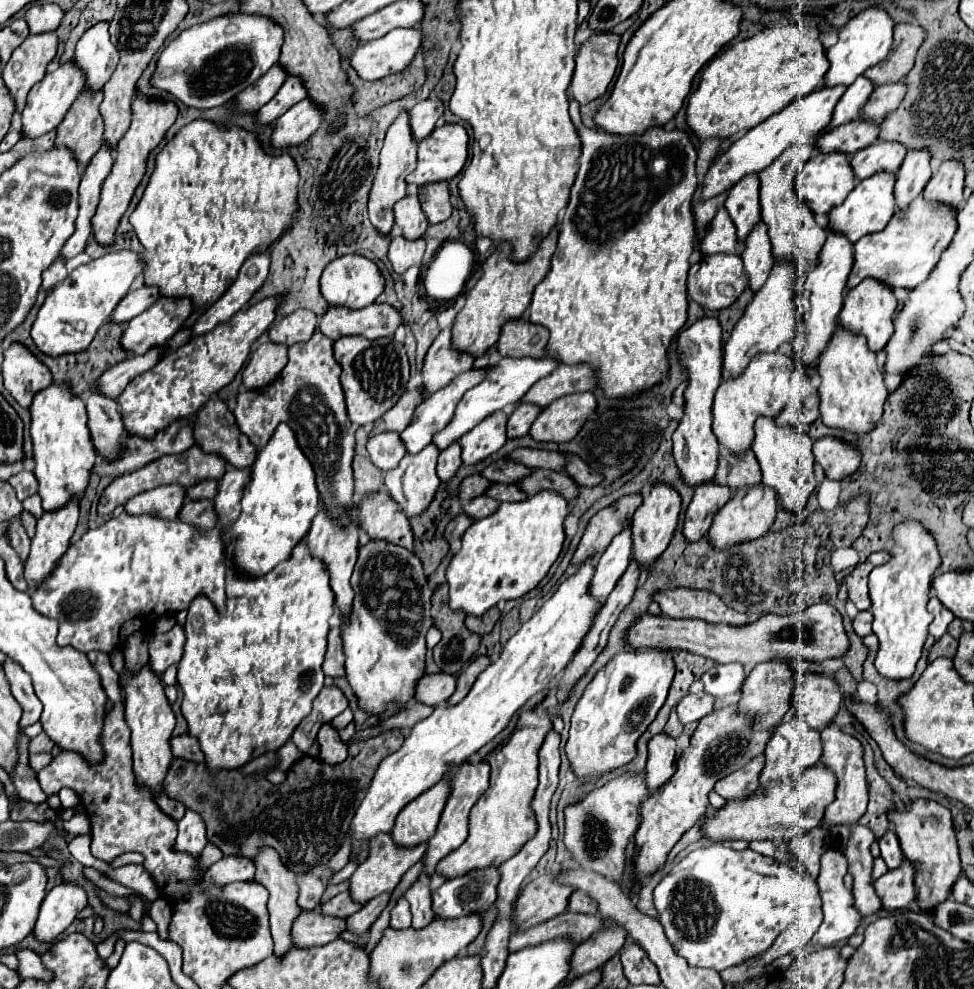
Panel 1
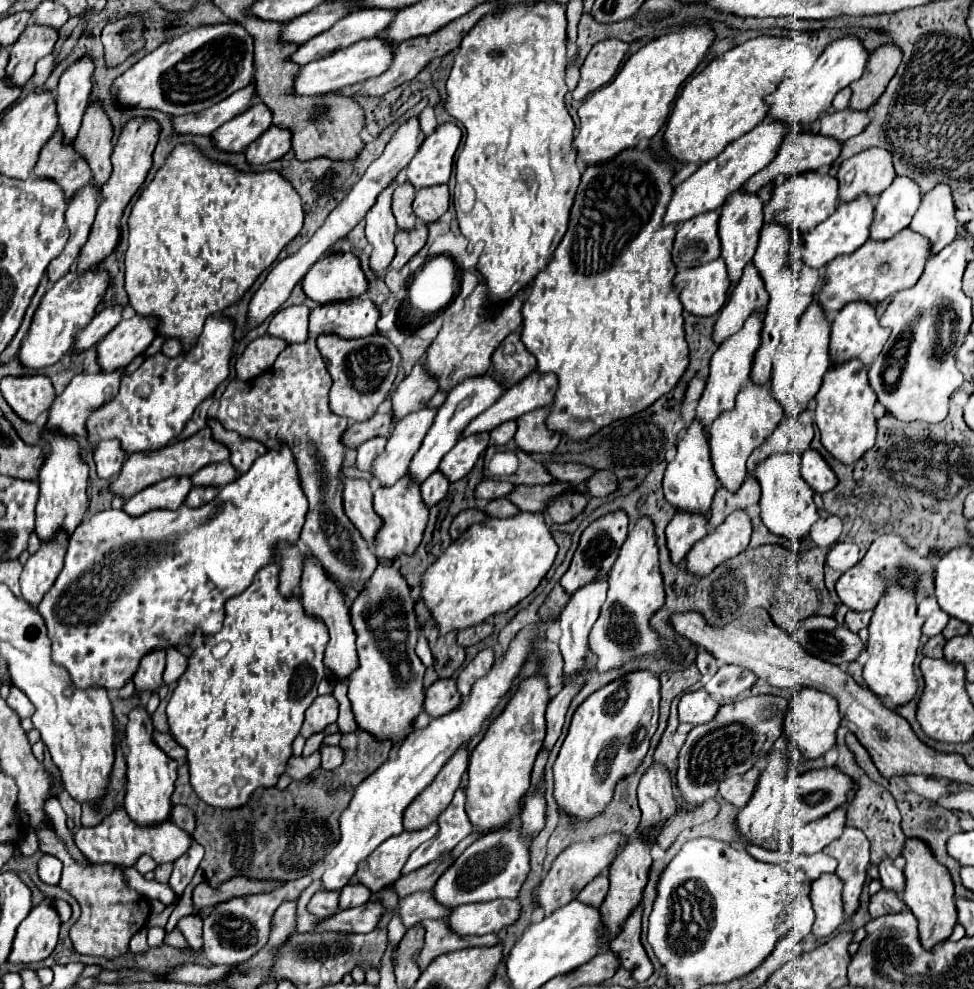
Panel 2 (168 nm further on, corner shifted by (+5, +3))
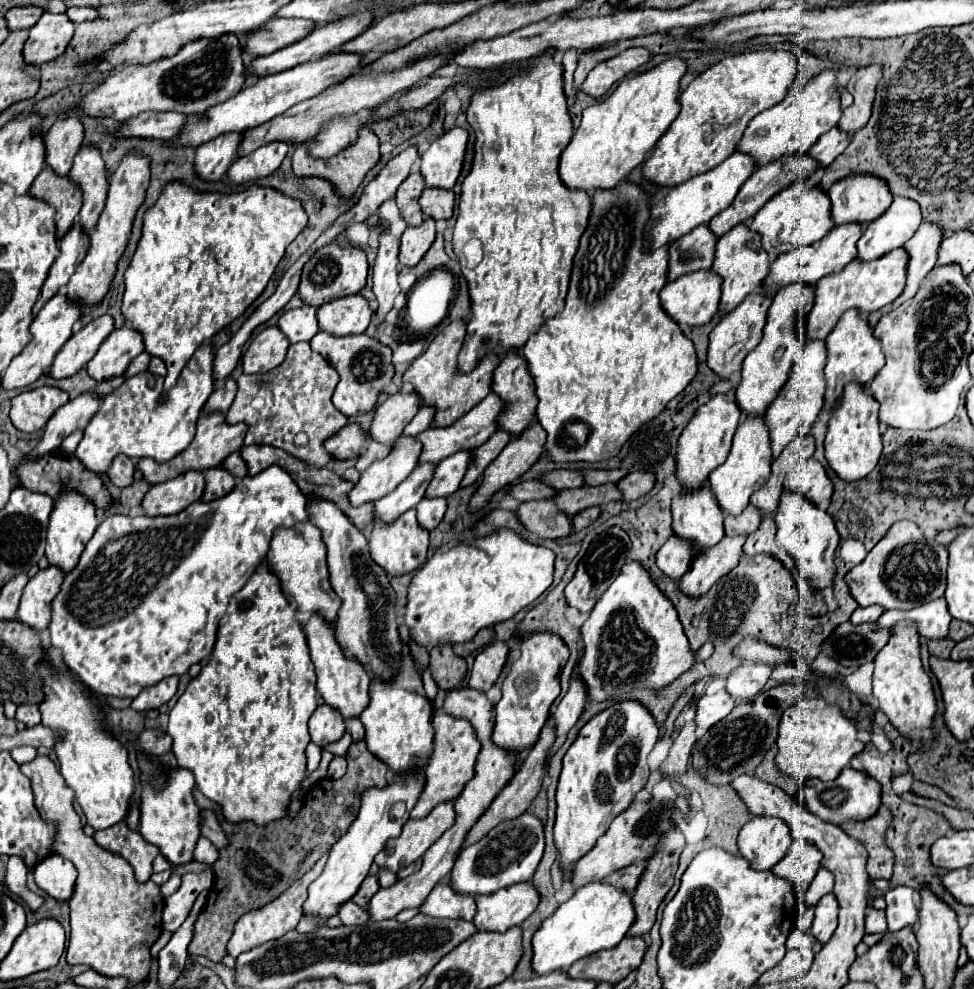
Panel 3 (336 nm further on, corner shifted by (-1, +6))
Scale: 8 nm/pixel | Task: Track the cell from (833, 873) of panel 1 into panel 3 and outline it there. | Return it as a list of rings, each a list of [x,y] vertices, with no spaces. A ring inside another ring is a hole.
[[[826,894],[814,910],[814,922],[810,934],[820,944],[826,944],[832,938],[836,926],[838,926],[838,902],[834,900],[834,894]]]

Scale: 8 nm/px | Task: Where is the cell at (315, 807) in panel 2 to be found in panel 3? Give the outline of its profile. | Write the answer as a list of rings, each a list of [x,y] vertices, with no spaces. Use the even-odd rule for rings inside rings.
[[[364,740],[350,746],[346,760],[348,772],[342,780],[322,780],[314,790],[308,792],[306,802],[294,820],[286,816],[274,824],[268,824],[266,828],[256,828],[256,824],[250,822],[230,824],[222,820],[218,808],[198,790],[194,790],[200,808],[210,808],[216,812],[230,840],[230,846],[220,850],[220,858],[214,864],[216,880],[208,894],[208,902],[196,922],[196,934],[188,946],[190,954],[204,956],[212,962],[222,962],[222,958],[226,956],[226,944],[234,932],[234,924],[238,922],[238,918],[242,918],[250,910],[266,906],[270,900],[276,900],[286,888],[290,888],[292,882],[300,876],[302,862],[308,860],[312,852],[328,852],[338,836],[346,834],[358,814],[362,792],[368,788],[384,788],[388,784],[388,766],[366,748]]]

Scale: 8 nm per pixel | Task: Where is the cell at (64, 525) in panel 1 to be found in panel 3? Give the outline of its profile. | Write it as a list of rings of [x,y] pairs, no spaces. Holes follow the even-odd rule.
[[[48,566],[46,570],[38,570],[34,578],[24,588],[24,596],[18,608],[18,620],[34,630],[46,630],[52,616],[52,600],[60,592],[60,584],[64,574]]]

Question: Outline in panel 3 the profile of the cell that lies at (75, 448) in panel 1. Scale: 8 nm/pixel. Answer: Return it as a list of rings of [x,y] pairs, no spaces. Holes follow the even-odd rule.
[[[66,492],[62,498],[58,498],[54,504],[54,512],[50,516],[50,526],[48,526],[48,540],[46,540],[48,562],[52,566],[60,568],[64,574],[74,570],[80,560],[80,554],[84,552],[84,546],[92,538],[96,526],[98,526],[96,508],[94,508],[94,504],[90,504],[90,500],[86,500],[78,492]]]

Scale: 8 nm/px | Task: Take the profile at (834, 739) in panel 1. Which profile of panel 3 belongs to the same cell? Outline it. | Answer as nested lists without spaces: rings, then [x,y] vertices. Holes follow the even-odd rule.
[[[794,840],[788,854],[772,868],[772,872],[782,880],[792,882],[796,894],[802,896],[818,872],[820,860],[822,854],[818,852],[818,848],[810,848],[810,844]]]

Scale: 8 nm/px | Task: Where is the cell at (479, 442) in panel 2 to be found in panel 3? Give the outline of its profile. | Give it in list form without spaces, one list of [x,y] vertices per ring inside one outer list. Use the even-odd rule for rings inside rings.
[[[456,452],[454,456],[448,456],[442,460],[442,464],[436,466],[434,476],[426,488],[426,498],[448,498],[454,494],[462,482],[462,476],[466,474],[466,464],[470,462],[470,452]]]

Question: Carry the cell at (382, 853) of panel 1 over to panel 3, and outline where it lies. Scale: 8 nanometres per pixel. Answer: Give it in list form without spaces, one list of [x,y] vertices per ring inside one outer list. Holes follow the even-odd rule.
[[[440,802],[430,810],[428,816],[420,820],[408,820],[402,826],[398,838],[390,838],[382,852],[376,854],[374,862],[380,868],[390,868],[398,872],[410,866],[414,860],[424,856],[424,852],[454,824],[454,802]]]

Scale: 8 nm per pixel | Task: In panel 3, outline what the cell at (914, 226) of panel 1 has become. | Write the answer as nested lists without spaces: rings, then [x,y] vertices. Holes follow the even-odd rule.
[[[898,248],[872,262],[852,260],[852,264],[848,264],[842,272],[838,272],[838,276],[826,276],[826,280],[820,280],[814,288],[816,298],[812,310],[800,316],[802,342],[806,344],[806,340],[824,340],[828,332],[836,326],[840,316],[850,308],[860,310],[860,316],[866,318],[870,312],[876,312],[886,304],[894,302],[906,284],[904,272],[906,272],[906,256],[904,248]]]

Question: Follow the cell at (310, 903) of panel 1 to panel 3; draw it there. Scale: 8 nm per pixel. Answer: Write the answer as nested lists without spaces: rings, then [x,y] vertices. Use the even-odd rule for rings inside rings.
[[[354,902],[344,904],[344,906],[342,906],[342,912],[338,912],[338,916],[342,918],[342,922],[344,922],[346,926],[364,926],[364,924],[370,920],[370,914],[368,914],[364,908],[356,906]]]

